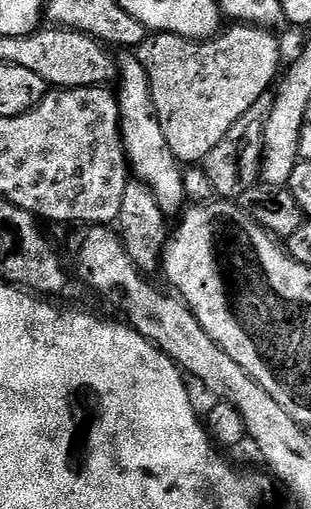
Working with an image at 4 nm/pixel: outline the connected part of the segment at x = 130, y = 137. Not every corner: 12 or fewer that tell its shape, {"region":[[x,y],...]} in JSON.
{"region":[[119,52],[116,96],[133,176],[166,214],[188,201],[146,68]]}

